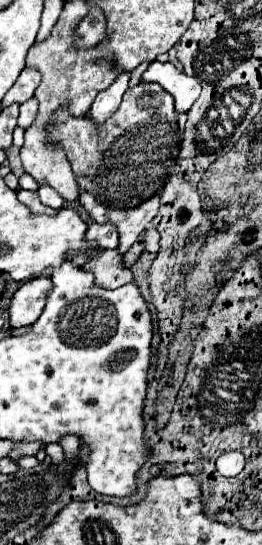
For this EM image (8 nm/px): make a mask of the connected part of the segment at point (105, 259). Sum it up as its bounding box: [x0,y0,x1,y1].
[81,250,133,288]

